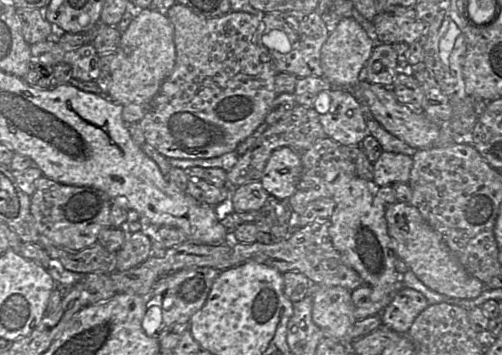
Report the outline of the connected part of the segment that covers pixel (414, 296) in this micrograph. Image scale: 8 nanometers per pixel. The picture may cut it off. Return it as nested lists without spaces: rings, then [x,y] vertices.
[[[403,288],[379,314],[382,326],[407,335],[415,318],[429,305],[419,291]]]

